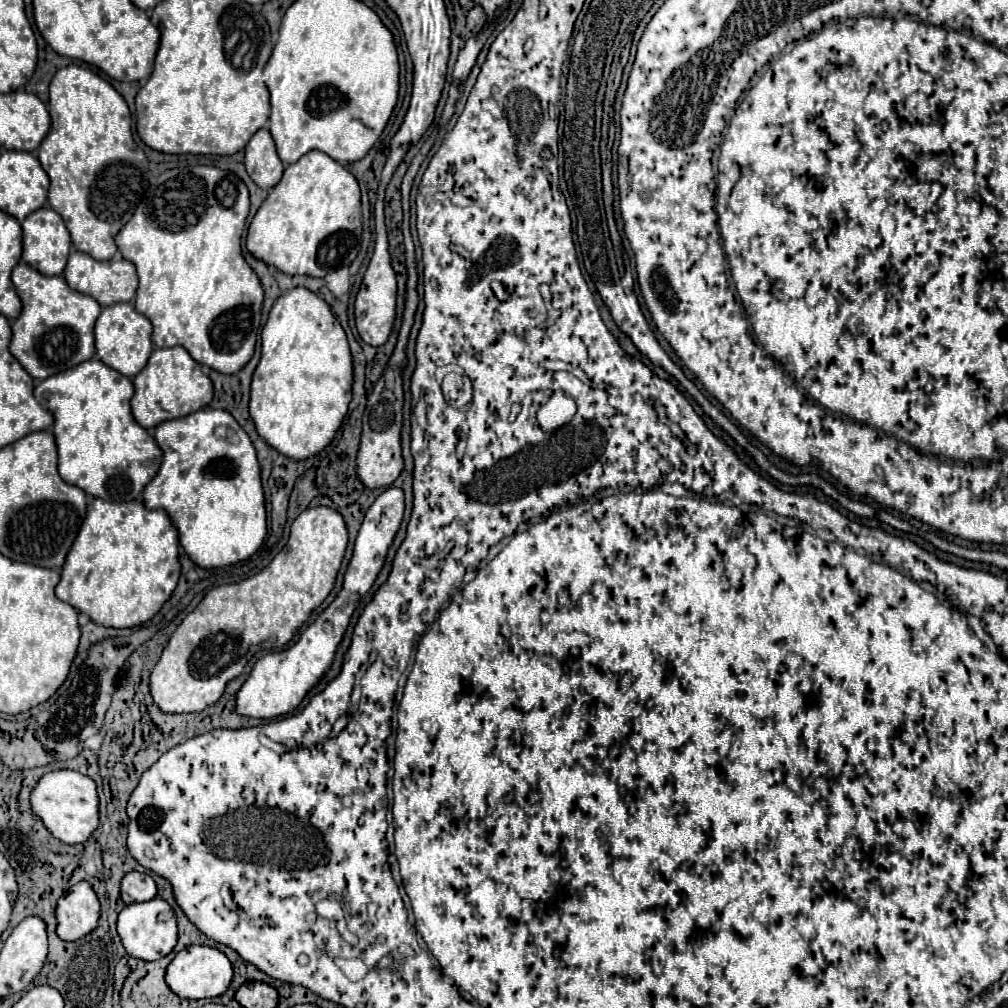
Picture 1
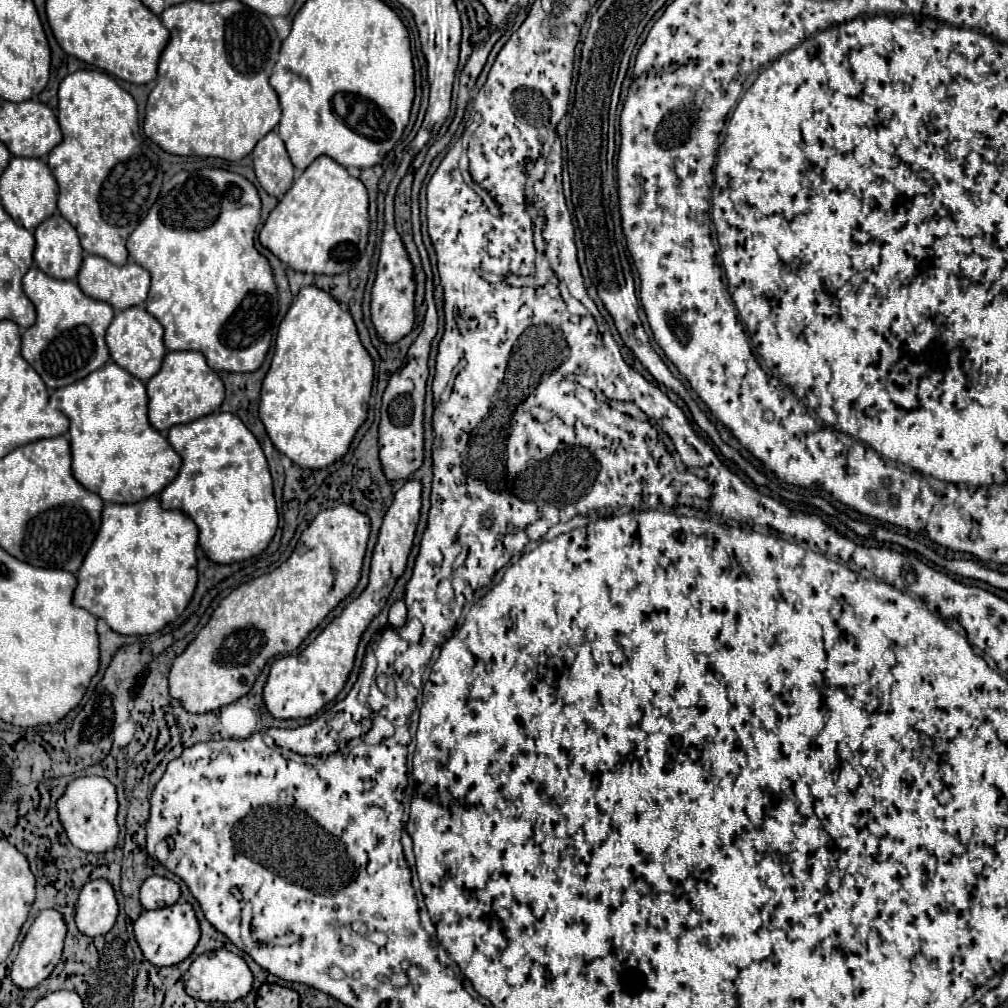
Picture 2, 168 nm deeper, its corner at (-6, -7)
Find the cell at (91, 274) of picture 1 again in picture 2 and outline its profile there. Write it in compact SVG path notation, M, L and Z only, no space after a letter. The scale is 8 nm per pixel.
M87 255L83 259L81 271L77 275L77 283L79 283L81 291L85 295L89 295L91 299L109 303L115 311L123 311L123 309L141 305L145 301L145 297L147 297L145 291L149 291L149 273L141 265L137 265L137 263L127 263L123 267L117 267L117 265L109 263L103 257Z

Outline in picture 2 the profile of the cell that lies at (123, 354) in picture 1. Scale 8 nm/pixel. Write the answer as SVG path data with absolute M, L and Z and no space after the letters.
M143 305L137 307L129 307L125 311L119 311L105 335L107 347L109 347L109 355L111 359L125 371L129 371L133 377L137 377L139 381L147 381L151 379L159 367L161 361L165 357L165 345L163 345L163 327L161 323L147 313L147 309Z

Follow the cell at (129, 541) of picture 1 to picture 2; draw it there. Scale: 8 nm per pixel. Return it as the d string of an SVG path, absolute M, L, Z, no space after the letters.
M157 497L141 503L105 503L101 527L77 573L73 605L103 619L115 633L149 635L175 621L197 585L197 525L183 511L161 509Z

